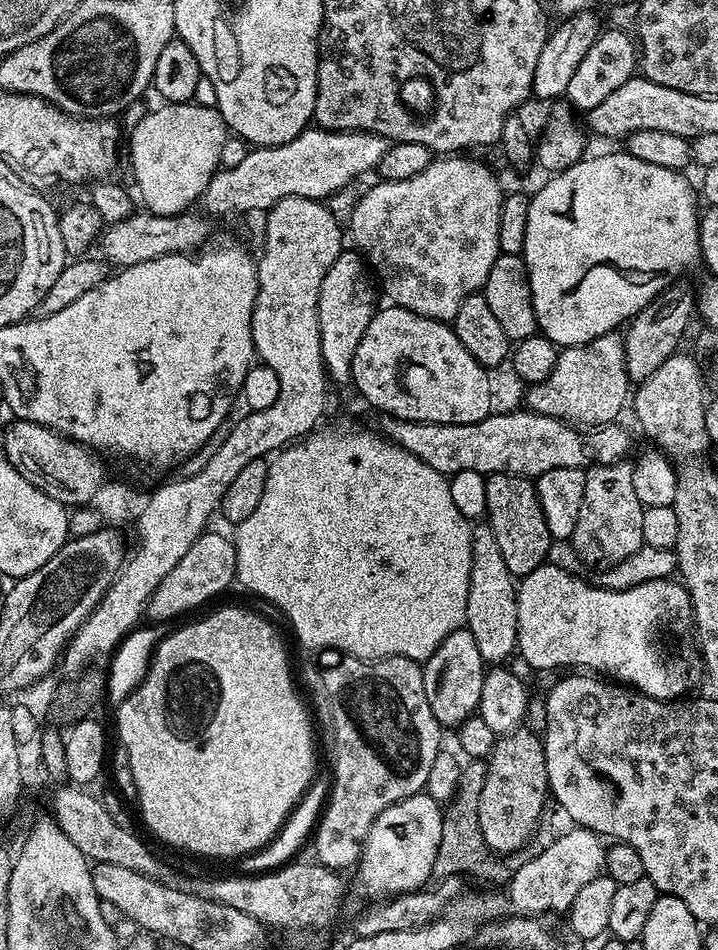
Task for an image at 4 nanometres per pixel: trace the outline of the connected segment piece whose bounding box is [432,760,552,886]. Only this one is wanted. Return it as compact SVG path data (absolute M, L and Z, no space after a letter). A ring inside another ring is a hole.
M480 760L468 762L466 774L462 778L460 788L457 790L450 806L447 805L442 824L442 839L438 846L438 854L435 855L432 875L435 879L453 879L466 874L474 878L480 878L486 882L507 884L512 880L522 866L526 866L531 858L542 854L542 850L551 843L551 835L542 831L533 833L532 839L516 852L499 855L492 854L486 846L478 819L478 802L481 801L482 784L485 782L485 763Z

